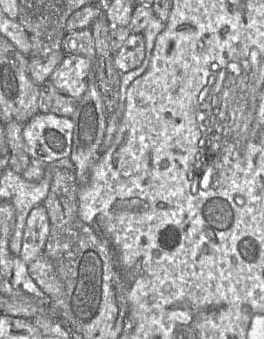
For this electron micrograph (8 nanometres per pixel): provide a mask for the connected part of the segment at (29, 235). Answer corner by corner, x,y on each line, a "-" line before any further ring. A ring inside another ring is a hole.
40,204
31,209
27,216
19,257
29,264
44,252
50,232
46,208

